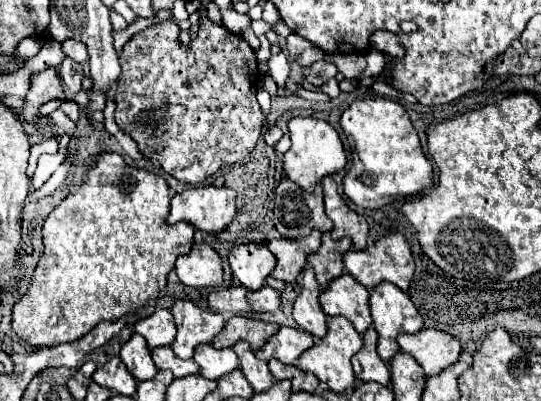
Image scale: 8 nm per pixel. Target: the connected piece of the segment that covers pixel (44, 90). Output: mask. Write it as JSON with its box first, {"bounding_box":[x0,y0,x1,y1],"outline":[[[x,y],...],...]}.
{"bounding_box":[21,67,65,127],"outline":[[[49,67],[41,73],[31,75],[31,87],[25,97],[21,117],[25,121],[29,121],[31,125],[41,127],[41,117],[39,117],[41,105],[51,99],[57,99],[57,97],[65,97],[65,93],[63,93],[63,85],[61,85],[61,79],[59,79],[55,67]]]}

